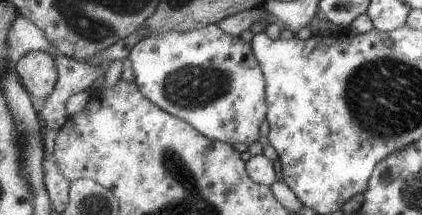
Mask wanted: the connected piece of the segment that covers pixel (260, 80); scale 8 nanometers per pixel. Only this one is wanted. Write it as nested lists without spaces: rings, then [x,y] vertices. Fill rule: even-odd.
[[[212,24],[192,31],[152,34],[132,48],[127,62],[135,69],[135,82],[144,97],[188,121],[213,142],[264,142],[260,125],[267,121],[269,110],[266,77],[252,42],[232,37],[218,24]]]

